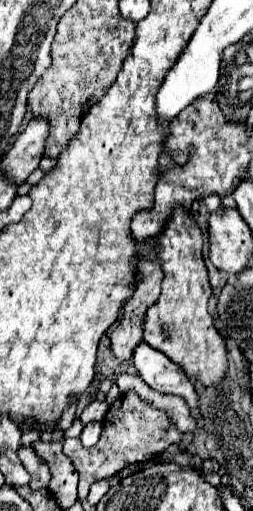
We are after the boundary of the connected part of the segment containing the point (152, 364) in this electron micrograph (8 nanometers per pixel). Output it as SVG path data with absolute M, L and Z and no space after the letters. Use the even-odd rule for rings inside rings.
M141 343L135 349L131 363L137 367L139 375L151 389L159 393L179 395L187 401L191 409L197 409L197 399L193 397L193 385L189 377L183 373L183 369L177 363L167 359L167 355L155 351L147 343Z

